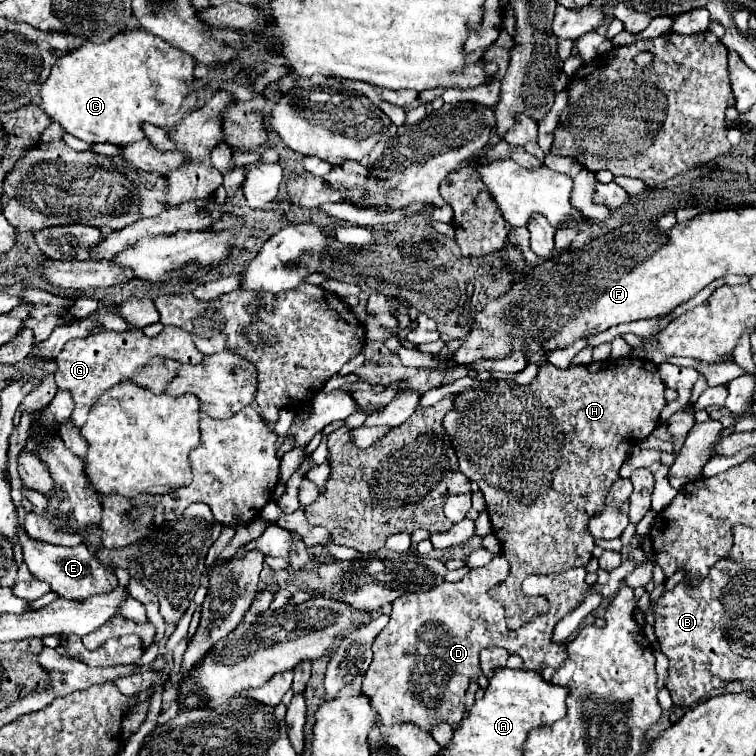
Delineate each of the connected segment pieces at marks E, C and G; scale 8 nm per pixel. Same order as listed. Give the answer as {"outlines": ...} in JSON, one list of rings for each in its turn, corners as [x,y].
{"outlines":[[[[20,532],[20,542],[24,548],[24,560],[30,568],[30,572],[34,576],[38,576],[40,580],[46,580],[52,586],[52,590],[58,592],[62,598],[82,600],[82,598],[88,598],[94,594],[110,592],[118,586],[118,578],[114,576],[114,572],[106,570],[84,544],[74,546],[74,548],[54,546],[54,544],[34,540],[34,538],[26,536],[24,532]]],[[[142,28],[126,30],[126,32],[116,34],[108,42],[102,42],[102,44],[86,42],[66,52],[64,56],[60,56],[40,90],[40,98],[42,98],[40,108],[48,112],[48,116],[54,122],[62,124],[62,128],[68,134],[84,142],[92,142],[92,144],[110,142],[110,144],[126,146],[126,144],[146,138],[142,130],[144,122],[162,126],[168,130],[180,122],[180,116],[184,114],[182,104],[192,90],[192,82],[196,80],[194,66],[196,66],[194,56],[182,50],[170,48],[162,40],[154,38],[150,32]]],[[[132,326],[126,332],[116,330],[100,330],[98,334],[92,334],[84,340],[68,340],[62,352],[56,358],[58,370],[56,370],[56,386],[58,390],[66,390],[72,394],[74,400],[74,412],[70,416],[70,422],[76,428],[82,428],[90,406],[102,396],[104,390],[110,386],[132,378],[136,370],[144,368],[152,358],[164,358],[164,360],[178,360],[182,364],[200,364],[206,356],[194,346],[188,332],[182,332],[178,326],[166,326],[158,336],[150,338],[140,328]]]]}

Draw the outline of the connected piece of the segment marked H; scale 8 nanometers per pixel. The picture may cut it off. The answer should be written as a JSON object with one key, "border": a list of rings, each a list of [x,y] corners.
{"border":[[[618,358],[618,360],[606,360],[606,362],[592,362],[592,364],[572,364],[566,370],[560,370],[552,364],[540,366],[538,370],[538,378],[528,384],[528,386],[520,386],[516,382],[506,382],[506,380],[488,380],[478,388],[468,388],[462,394],[456,396],[456,408],[454,412],[446,414],[446,432],[450,432],[450,438],[454,440],[454,448],[458,448],[458,462],[460,462],[460,472],[464,472],[470,480],[476,480],[480,486],[480,492],[484,494],[486,506],[488,506],[488,514],[492,520],[492,528],[494,528],[494,536],[500,540],[502,544],[502,552],[510,562],[510,576],[506,578],[506,582],[502,582],[502,586],[492,588],[490,596],[494,596],[504,608],[506,608],[506,622],[510,628],[520,628],[524,624],[528,624],[534,616],[540,616],[549,610],[549,602],[543,596],[538,596],[529,600],[522,594],[522,580],[530,574],[560,574],[572,568],[580,568],[586,566],[592,560],[592,550],[594,550],[594,540],[590,536],[588,530],[588,522],[592,520],[594,514],[602,512],[606,506],[606,494],[612,488],[612,484],[616,480],[620,480],[620,468],[626,462],[626,454],[628,450],[642,442],[644,438],[650,436],[650,432],[656,428],[658,420],[660,420],[660,412],[666,406],[666,398],[664,398],[664,390],[666,386],[660,380],[658,374],[658,366],[654,366],[654,362],[650,360],[642,360],[642,358]]]}

